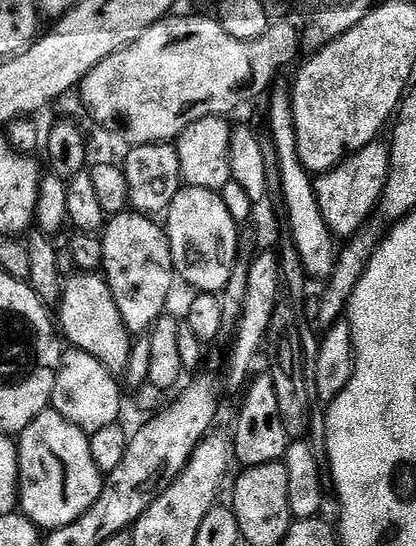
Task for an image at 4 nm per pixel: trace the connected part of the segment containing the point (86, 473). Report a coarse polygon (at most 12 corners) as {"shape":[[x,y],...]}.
{"shape":[[52,409],[16,440],[20,510],[71,525],[101,495],[89,435]]}

